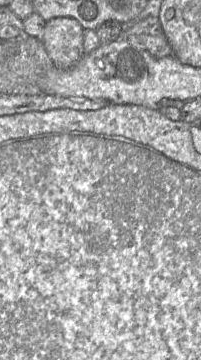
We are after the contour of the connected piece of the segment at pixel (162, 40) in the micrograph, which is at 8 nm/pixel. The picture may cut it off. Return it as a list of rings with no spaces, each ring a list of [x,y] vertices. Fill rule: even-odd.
[[[147,17],[122,32],[118,40],[124,40],[137,49],[145,50],[155,58],[173,55],[158,17]]]

